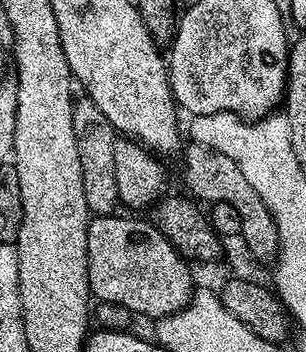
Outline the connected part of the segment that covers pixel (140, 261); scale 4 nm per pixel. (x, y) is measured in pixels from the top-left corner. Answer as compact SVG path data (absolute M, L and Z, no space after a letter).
M113 213L111 215L97 215L88 224L88 280L92 286L93 296L101 303L117 303L118 305L126 305L126 309L132 311L133 316L140 317L140 315L145 315L149 321L155 321L158 319L164 319L167 315L173 315L178 313L184 308L186 304L191 301L194 294L194 286L192 287L192 271L190 268L189 260L185 259L183 255L180 254L178 248L171 243L164 232L160 230L159 226L155 222L140 219L144 217L132 217L136 219L127 219L126 216L120 215L121 213Z

